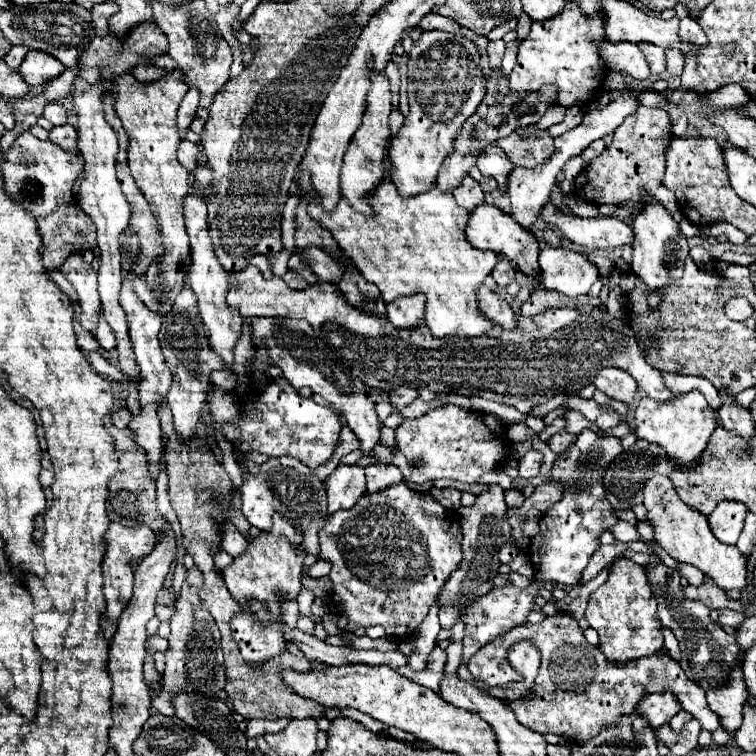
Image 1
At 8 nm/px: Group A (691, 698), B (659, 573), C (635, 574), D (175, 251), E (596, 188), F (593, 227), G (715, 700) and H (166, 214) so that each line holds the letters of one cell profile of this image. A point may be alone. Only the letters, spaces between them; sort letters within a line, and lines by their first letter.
A
B
C
D H
E
F
G

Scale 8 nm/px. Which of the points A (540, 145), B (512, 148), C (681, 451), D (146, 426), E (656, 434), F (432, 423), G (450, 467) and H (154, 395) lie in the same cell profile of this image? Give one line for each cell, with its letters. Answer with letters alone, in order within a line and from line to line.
A B
C E
D
F G
H

